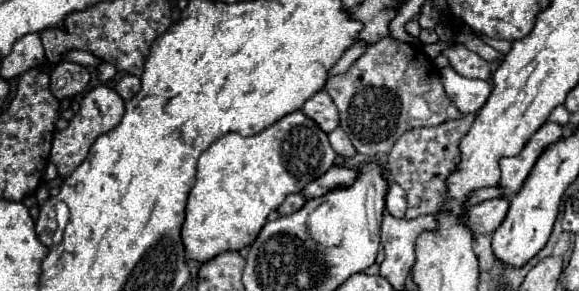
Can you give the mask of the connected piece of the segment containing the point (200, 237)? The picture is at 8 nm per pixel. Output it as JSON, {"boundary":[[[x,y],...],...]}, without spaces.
{"boundary":[[[301,110],[287,114],[255,136],[229,132],[199,156],[197,182],[187,200],[187,216],[181,230],[185,252],[197,262],[207,262],[221,252],[251,244],[267,214],[277,210],[291,192],[301,192],[307,182],[325,174],[337,154],[327,134]]]}

